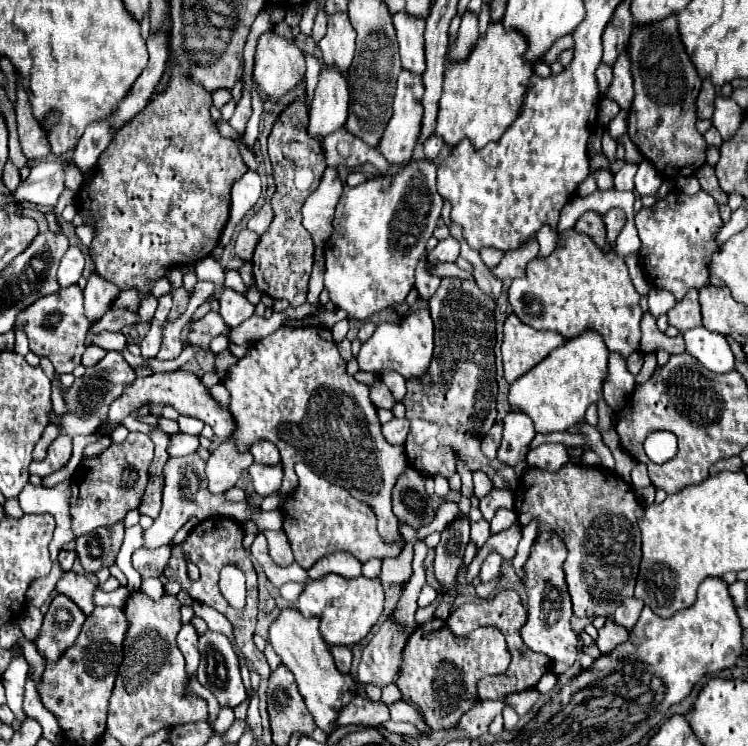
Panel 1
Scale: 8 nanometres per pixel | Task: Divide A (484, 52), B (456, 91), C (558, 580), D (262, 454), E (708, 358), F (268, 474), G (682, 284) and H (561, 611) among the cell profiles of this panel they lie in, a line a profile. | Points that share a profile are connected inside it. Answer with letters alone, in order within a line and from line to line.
A B
C H
D
E
F
G

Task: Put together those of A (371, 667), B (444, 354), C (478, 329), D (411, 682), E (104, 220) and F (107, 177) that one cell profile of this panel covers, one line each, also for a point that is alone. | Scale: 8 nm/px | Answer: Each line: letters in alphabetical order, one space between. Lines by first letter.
A
B C
D
E F

